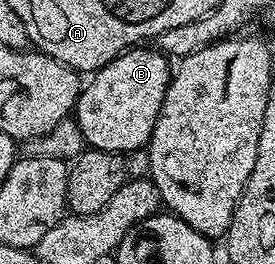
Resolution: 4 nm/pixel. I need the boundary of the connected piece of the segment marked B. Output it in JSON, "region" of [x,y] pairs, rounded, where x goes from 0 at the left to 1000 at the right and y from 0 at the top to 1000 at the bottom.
{"region":[[[476,182],[433,205],[385,250],[338,269],[331,295],[342,299],[295,330],[276,390],[276,458],[298,534],[324,564],[455,591],[542,542],[596,394],[625,250],[585,189],[516,186],[531,182]]]}

